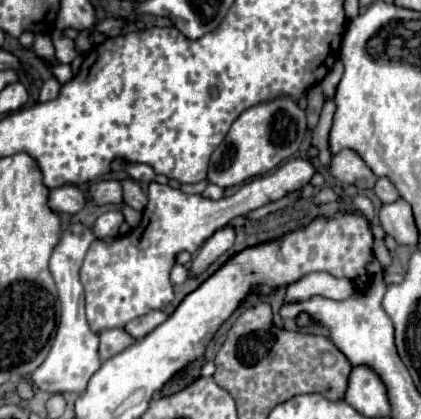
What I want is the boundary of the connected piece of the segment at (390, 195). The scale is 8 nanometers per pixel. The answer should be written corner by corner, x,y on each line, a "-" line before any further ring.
382,176
382,178
376,180
376,184
374,184
374,194
376,194
382,202
394,202
394,200
398,198
396,188
392,186
392,182
390,182
386,176

